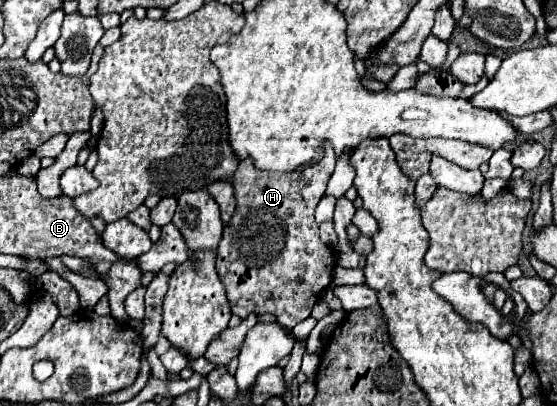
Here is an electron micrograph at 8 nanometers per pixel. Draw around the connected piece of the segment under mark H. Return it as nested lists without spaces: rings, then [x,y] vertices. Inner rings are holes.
[[[328,141],[322,143],[324,157],[318,163],[308,163],[296,171],[260,171],[252,159],[242,159],[234,173],[234,197],[236,211],[224,227],[222,241],[218,245],[216,271],[226,287],[230,309],[234,315],[246,319],[250,313],[272,313],[286,329],[304,321],[322,291],[332,283],[332,271],[336,267],[334,251],[322,243],[314,211],[322,199],[328,179],[336,167],[336,153]]]

